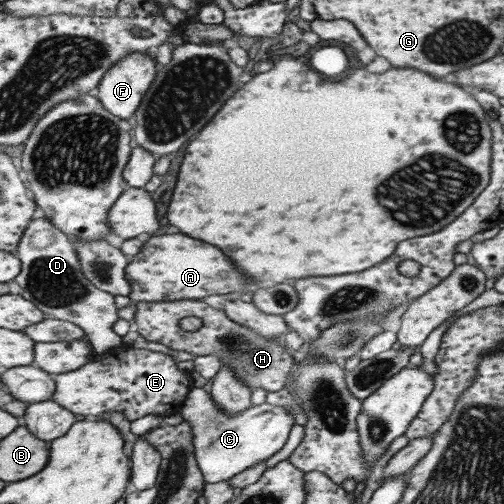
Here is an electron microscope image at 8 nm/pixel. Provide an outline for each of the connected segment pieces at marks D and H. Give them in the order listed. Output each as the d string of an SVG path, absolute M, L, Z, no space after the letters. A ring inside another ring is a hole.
M47 218L35 219L23 232L16 255L21 259L23 268L14 281L23 290L21 295L45 312L45 318L69 321L81 326L98 356L123 344L122 336L113 330L113 324L119 320L115 295L91 283L83 270L79 269L81 260L77 247L67 233Z
M205 300L141 301L135 306L137 331L147 341L164 344L173 350L184 350L193 356L218 355L222 364L233 368L237 378L241 378L252 390L263 388L267 392L279 392L287 386L295 358L278 338L266 338L259 331L231 320L225 311L218 310ZM189 315L203 319L203 327L198 331L183 329L181 320Z

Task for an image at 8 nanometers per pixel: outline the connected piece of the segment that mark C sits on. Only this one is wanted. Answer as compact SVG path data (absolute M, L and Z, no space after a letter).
M192 387L181 413L183 420L191 421L193 425L195 455L207 483L231 480L255 463L271 458L287 444L289 434L297 424L295 416L291 416L283 406L268 403L253 405L239 414L229 414L215 404L212 394L202 387Z

